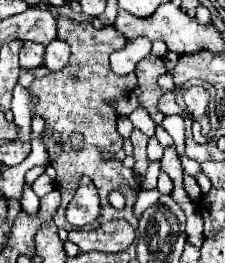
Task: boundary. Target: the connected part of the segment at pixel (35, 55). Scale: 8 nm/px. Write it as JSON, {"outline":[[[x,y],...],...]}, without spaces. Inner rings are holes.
{"outline":[[[23,43],[21,51],[19,51],[21,67],[25,67],[25,69],[39,67],[43,63],[43,51],[45,51],[45,47],[39,43]]]}

